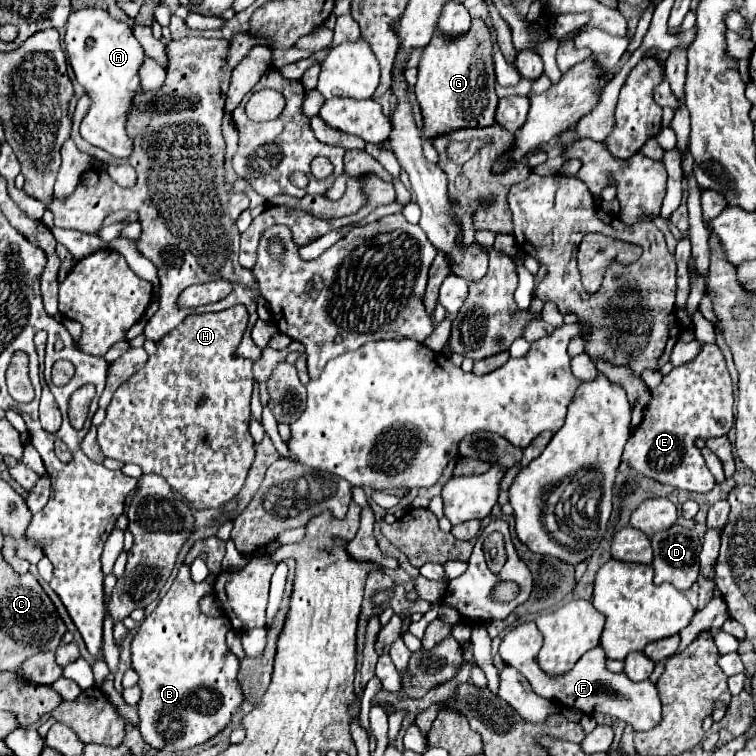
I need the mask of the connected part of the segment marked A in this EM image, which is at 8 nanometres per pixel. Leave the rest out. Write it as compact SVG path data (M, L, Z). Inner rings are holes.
M83 8L71 14L77 16L69 16L63 40L75 78L91 98L89 112L81 122L81 136L117 158L127 158L133 152L133 140L125 126L127 116L135 106L135 96L141 90L139 68L143 64L145 50L133 36L133 30L127 24L113 20L103 8ZM87 38L95 40L93 48L87 48Z

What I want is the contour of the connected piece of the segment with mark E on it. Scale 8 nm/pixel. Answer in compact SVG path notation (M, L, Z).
M701 344L699 354L663 376L663 382L655 390L647 388L643 378L629 366L615 366L603 358L593 358L593 364L605 376L621 382L631 400L633 424L623 450L623 460L629 468L673 488L709 492L715 486L715 478L705 466L695 440L723 436L733 426L733 384L719 346Z

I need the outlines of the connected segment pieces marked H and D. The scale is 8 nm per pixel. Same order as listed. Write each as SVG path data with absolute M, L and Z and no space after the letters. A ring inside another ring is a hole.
M241 304L221 312L191 314L159 340L157 354L113 394L113 406L99 426L101 452L141 466L143 474L159 474L197 510L221 508L233 500L255 456L249 432L253 362L237 356L247 320L247 308ZM203 394L207 402L199 404Z
M673 524L669 530L665 532L657 532L651 538L653 544L653 568L655 568L655 584L663 584L669 582L673 584L677 590L687 590L695 584L697 574L699 574L699 552L701 552L701 540L697 536L693 536L693 532L681 524Z

